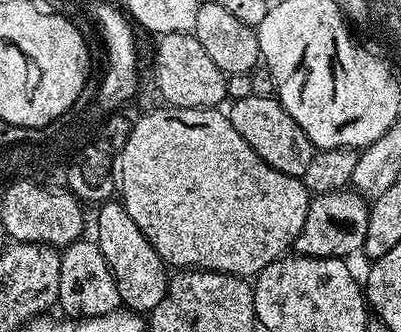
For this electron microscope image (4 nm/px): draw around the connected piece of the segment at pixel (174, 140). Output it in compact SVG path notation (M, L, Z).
M160 107L154 113L145 113L133 127L128 130L128 137L122 143L121 150L117 154L115 164L115 185L119 190L119 200L125 206L127 215L135 219L135 227L147 235L151 247L159 251L159 255L165 260L166 266L174 267L178 270L203 269L217 273L229 273L231 276L246 279L256 278L257 274L262 273L266 267L288 254L293 249L295 239L299 231L303 231L303 219L307 219L307 211L311 194L306 187L304 180L291 175L283 175L283 171L275 171L259 155L255 155L253 148L235 131L235 127L229 122L228 116L220 108L215 109L174 109L172 107Z

